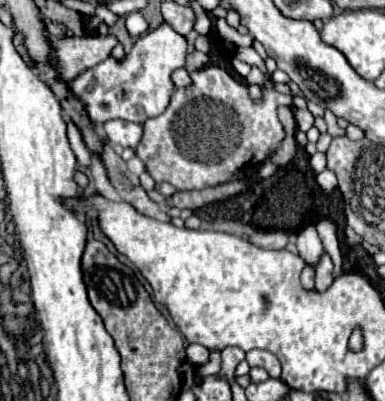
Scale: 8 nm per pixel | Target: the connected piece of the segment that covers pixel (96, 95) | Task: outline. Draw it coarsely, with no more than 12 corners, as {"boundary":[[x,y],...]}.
{"boundary":[[167,22],[71,82],[93,122],[159,116],[185,66]]}

